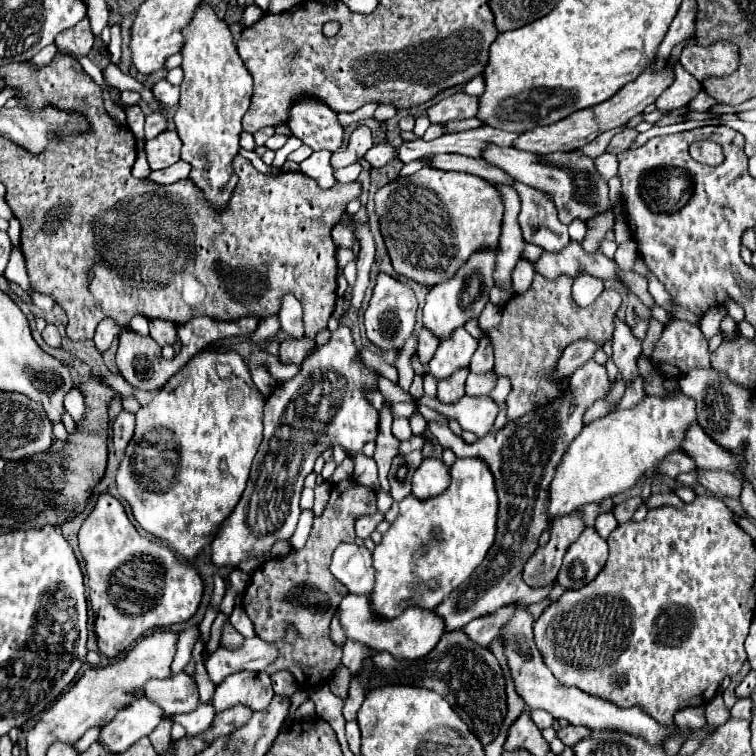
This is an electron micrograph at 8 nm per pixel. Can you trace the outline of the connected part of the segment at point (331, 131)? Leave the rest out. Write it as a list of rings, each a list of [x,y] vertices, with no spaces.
[[[305,98],[291,106],[291,118],[287,124],[293,136],[313,150],[335,152],[343,144],[343,128],[337,122],[337,114],[319,100]]]

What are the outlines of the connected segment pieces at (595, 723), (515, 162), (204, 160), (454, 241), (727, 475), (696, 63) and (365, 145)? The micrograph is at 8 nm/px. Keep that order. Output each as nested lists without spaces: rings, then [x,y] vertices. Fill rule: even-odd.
[[[515,606],[515,614],[507,620],[507,624],[501,626],[499,636],[503,638],[503,654],[515,684],[515,692],[525,700],[527,706],[547,710],[557,720],[565,718],[569,720],[569,724],[581,724],[591,730],[621,730],[621,732],[637,734],[651,744],[663,744],[671,736],[669,726],[661,726],[659,722],[651,720],[651,716],[645,716],[645,712],[639,708],[621,710],[603,698],[595,698],[583,694],[583,690],[579,688],[567,688],[559,684],[559,680],[555,680],[551,670],[543,664],[543,658],[533,642],[533,616],[527,612],[527,608]]]
[[[487,148],[487,152],[483,152],[483,160],[505,170],[509,176],[515,176],[517,182],[523,182],[535,190],[549,194],[563,224],[571,224],[575,218],[587,222],[613,208],[609,202],[607,180],[597,172],[595,162],[589,156],[581,156],[577,150],[539,156],[517,148]]]
[[[205,2],[199,6],[191,24],[183,30],[183,36],[185,36],[185,46],[181,50],[181,56],[183,56],[181,68],[185,72],[185,78],[181,84],[179,108],[175,112],[175,130],[179,132],[181,142],[183,142],[181,160],[191,164],[189,180],[203,192],[203,198],[211,204],[211,208],[217,212],[223,212],[237,184],[237,174],[231,164],[233,164],[233,156],[237,156],[239,152],[239,136],[243,132],[241,118],[249,108],[253,80],[247,68],[243,68],[243,62],[239,60],[239,54],[237,54],[237,48],[235,48],[235,42],[233,42],[233,36],[227,24],[219,20],[215,12],[207,8]]]
[[[421,168],[419,172],[407,178],[397,178],[395,182],[385,184],[375,194],[375,210],[379,216],[381,234],[385,238],[395,272],[417,284],[435,286],[453,278],[473,252],[499,246],[505,206],[503,206],[499,188],[493,184],[487,184],[485,180],[479,180],[479,176],[471,176],[463,172],[439,172],[435,168]]]
[[[697,468],[697,482],[719,498],[739,498],[741,494],[741,480],[731,472]]]
[[[717,40],[709,46],[691,42],[681,50],[679,64],[695,76],[697,82],[705,82],[707,78],[723,78],[739,68],[739,46],[731,40]]]
[[[359,126],[351,138],[349,138],[349,146],[345,148],[345,152],[341,154],[333,154],[331,156],[331,164],[333,166],[349,166],[355,164],[363,158],[363,154],[373,146],[373,138],[371,138],[371,130],[367,126]]]

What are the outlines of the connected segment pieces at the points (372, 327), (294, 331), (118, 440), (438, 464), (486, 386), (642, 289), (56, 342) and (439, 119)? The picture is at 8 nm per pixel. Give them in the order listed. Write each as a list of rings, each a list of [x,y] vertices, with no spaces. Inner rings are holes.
[[[379,274],[371,302],[365,310],[365,332],[369,342],[379,346],[381,350],[401,348],[407,336],[415,330],[415,312],[417,312],[415,292],[407,284],[391,278],[389,274]]]
[[[285,296],[279,312],[279,322],[281,328],[293,336],[293,338],[303,338],[303,310],[301,304],[295,300],[295,296]]]
[[[121,412],[115,418],[115,422],[113,422],[113,448],[115,448],[115,452],[123,452],[125,446],[129,444],[133,424],[135,424],[135,416],[129,412]]]
[[[425,458],[417,472],[413,474],[413,496],[415,498],[433,498],[447,490],[449,486],[449,468],[439,458]]]
[[[495,372],[487,374],[469,374],[467,378],[467,396],[487,396],[495,388],[497,376]]]
[[[631,271],[623,274],[623,279],[629,290],[637,295],[649,309],[654,306],[655,301],[648,291],[648,281],[646,278]]]
[[[47,324],[45,330],[41,332],[41,336],[43,336],[47,346],[51,346],[51,348],[59,348],[61,346],[61,334],[59,334],[59,330],[53,324]]]
[[[457,92],[427,110],[431,124],[445,124],[449,120],[465,120],[473,118],[477,112],[477,96],[467,96]]]

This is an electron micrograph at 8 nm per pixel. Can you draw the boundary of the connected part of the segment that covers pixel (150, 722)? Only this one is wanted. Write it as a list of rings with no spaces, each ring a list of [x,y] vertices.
[[[135,700],[127,708],[119,710],[117,716],[101,728],[97,742],[103,744],[107,752],[123,754],[139,738],[149,736],[155,730],[161,722],[161,714],[163,710],[159,710],[157,704],[151,704],[151,700]]]

